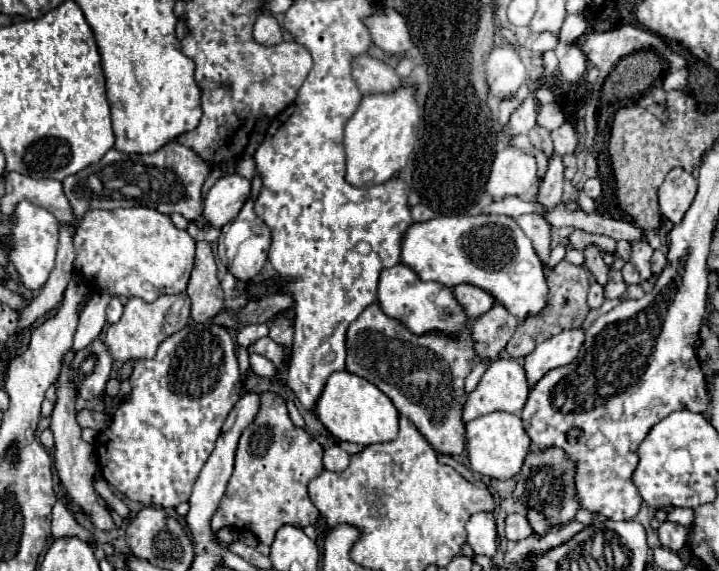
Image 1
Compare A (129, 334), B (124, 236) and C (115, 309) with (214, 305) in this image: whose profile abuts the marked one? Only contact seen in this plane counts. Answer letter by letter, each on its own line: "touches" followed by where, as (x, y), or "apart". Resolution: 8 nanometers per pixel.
A: touches (189, 306)
B: touches (192, 267)
C: apart

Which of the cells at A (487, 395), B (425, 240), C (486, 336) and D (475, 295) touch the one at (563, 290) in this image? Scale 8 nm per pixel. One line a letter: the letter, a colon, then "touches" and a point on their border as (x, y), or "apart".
A: touches (512, 358)
B: touches (548, 301)
C: touches (510, 338)
D: apart

